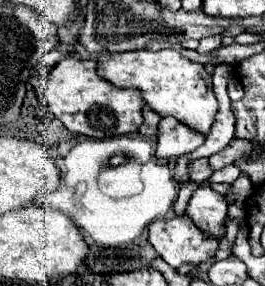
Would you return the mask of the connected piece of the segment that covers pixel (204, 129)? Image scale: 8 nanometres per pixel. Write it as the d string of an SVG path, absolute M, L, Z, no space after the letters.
M135 50L123 54L107 54L97 56L99 72L105 80L121 88L137 88L143 92L143 100L161 116L173 116L181 120L181 124L209 136L211 126L215 122L215 114L219 112L219 102L215 98L215 90L211 86L211 74L203 64L189 62L181 54L173 50Z

